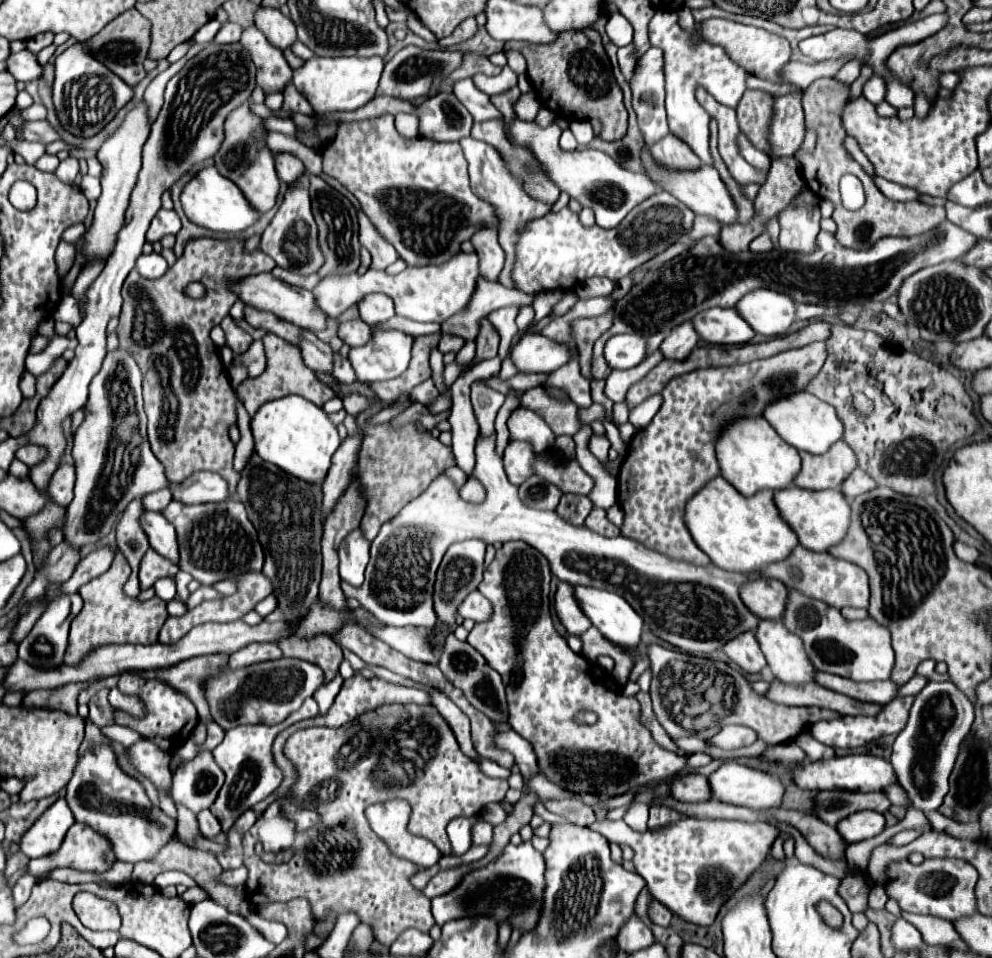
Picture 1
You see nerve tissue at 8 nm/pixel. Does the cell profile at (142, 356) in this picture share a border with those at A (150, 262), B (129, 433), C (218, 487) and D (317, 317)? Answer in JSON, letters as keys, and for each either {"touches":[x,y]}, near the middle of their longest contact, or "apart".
{"A":{"touches":[149,278]},"B":{"touches":[145,412]},"C":{"touches":[210,471]},"D":{"touches":[242,279]}}

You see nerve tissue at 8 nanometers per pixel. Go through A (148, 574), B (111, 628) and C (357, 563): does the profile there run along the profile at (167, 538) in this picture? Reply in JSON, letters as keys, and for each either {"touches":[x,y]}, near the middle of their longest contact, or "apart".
{"A":{"touches":[164,557]},"B":"apart","C":"apart"}

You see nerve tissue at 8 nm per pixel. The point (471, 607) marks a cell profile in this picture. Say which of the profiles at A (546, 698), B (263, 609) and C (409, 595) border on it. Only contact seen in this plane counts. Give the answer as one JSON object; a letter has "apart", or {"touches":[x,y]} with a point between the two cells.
{"A":{"touches":[491,605]},"B":"apart","C":"apart"}

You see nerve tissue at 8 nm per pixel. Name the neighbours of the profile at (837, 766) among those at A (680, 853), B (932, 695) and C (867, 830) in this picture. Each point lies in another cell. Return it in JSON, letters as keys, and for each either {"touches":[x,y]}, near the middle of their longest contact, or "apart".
{"A":"apart","B":{"touches":[894,770]},"C":"apart"}

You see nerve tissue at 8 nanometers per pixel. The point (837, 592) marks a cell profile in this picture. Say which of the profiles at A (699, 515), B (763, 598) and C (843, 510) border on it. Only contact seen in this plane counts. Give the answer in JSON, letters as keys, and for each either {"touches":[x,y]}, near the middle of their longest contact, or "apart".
{"A":{"touches":[780,561]},"B":{"touches":[775,579]},"C":{"touches":[812,549]}}

